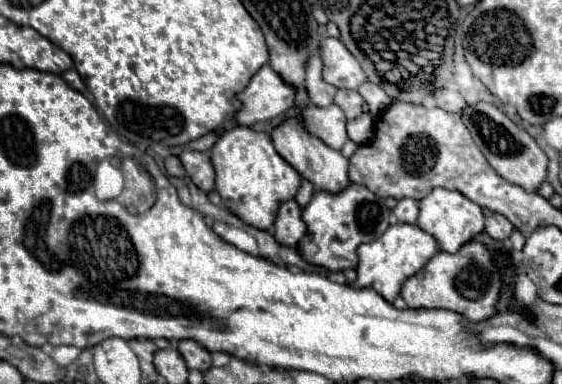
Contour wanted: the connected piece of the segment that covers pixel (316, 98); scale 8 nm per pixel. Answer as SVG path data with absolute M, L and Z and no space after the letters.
M319 50L311 54L309 62L307 62L307 92L309 92L309 100L313 102L313 106L329 106L333 102L335 90L331 84L323 82L321 78L321 58L319 58Z

